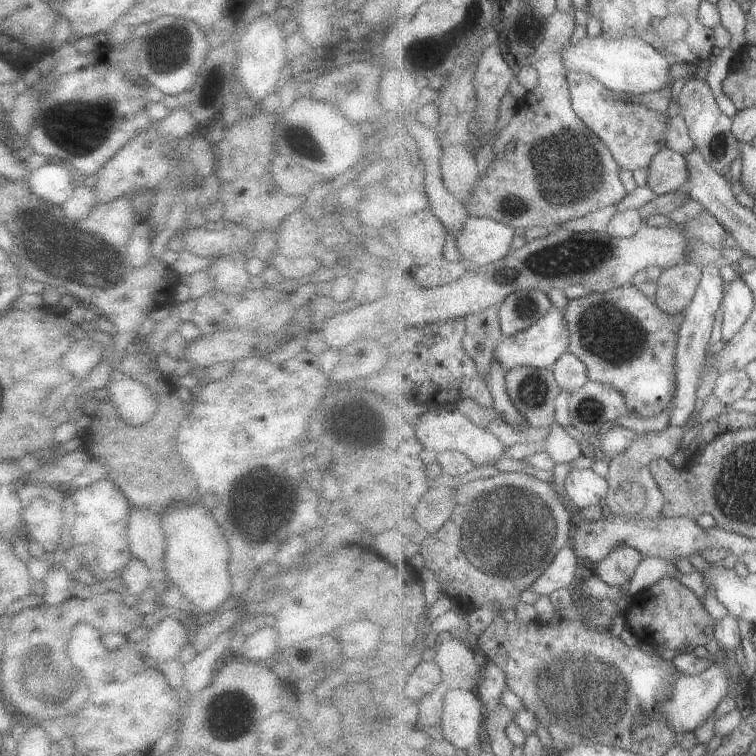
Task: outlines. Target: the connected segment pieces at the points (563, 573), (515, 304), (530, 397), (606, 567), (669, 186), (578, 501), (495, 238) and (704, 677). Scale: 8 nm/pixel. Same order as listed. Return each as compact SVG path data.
M568 545L554 559L550 568L530 586L530 590L540 596L548 596L561 588L569 588L580 576L578 568L581 561L572 545Z
M519 290L500 307L500 320L505 337L514 336L534 326L553 309L546 292Z
M518 366L507 373L506 386L512 402L527 418L531 428L553 430L552 426L557 423L556 400L563 391L553 367Z
M618 546L618 550L597 564L598 573L610 586L624 588L633 580L645 557L637 548Z
M666 147L654 156L648 170L647 185L658 196L685 188L689 180L690 162L688 162L687 155Z
M593 467L576 468L564 481L566 494L576 508L584 510L592 504L598 504L608 497L611 486L607 477L598 474Z
M470 216L456 244L462 260L472 262L474 267L481 267L509 256L514 250L514 240L514 226L490 217Z
M717 662L699 675L687 675L676 670L674 696L670 700L664 700L660 704L660 710L664 712L668 724L676 730L676 734L682 736L685 733L695 732L698 727L706 724L713 717L716 708L726 696L729 696L727 694L729 688L730 677Z

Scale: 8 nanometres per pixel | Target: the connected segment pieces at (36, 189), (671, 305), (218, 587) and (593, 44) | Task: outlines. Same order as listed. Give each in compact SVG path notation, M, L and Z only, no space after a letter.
M64 163L46 164L26 180L34 195L50 205L62 205L72 196L77 183Z
M686 262L665 269L655 298L658 306L670 314L684 313L697 297L702 279L703 267L699 264Z
M200 502L196 506L176 506L168 510L162 526L166 532L164 554L166 554L169 580L179 587L180 593L186 596L200 613L216 612L230 598L230 590L232 590L232 580L228 570L230 552L223 530L218 528L214 516Z
M603 34L596 38L582 39L578 44L570 44L562 52L566 68L574 72L592 74L609 89L620 90L634 95L660 92L675 82L674 64L668 56L648 44L646 40L626 36L626 38L606 38Z

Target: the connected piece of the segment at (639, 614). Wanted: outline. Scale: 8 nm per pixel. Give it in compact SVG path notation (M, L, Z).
M670 577L661 578L640 594L633 595L629 608L624 612L626 626L638 637L640 643L651 645L665 645L666 649L674 650L676 654L694 653L698 646L706 646L713 638L717 638L717 620L704 607L699 593L694 592L681 580Z

